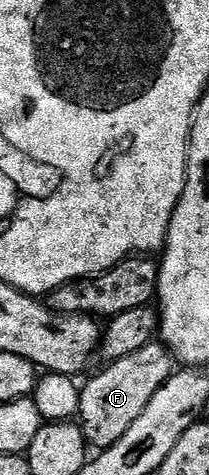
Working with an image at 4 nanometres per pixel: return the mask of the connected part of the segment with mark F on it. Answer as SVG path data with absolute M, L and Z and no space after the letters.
M154 339L147 343L147 347L139 347L139 351L135 351L132 355L123 355L123 359L108 362L104 367L106 369L102 373L95 374L86 385L80 386L79 424L81 430L85 432L86 442L92 448L94 445L94 450L97 451L119 443L119 439L123 439L123 435L127 435L127 427L131 427L131 423L135 423L135 419L139 419L139 415L143 415L143 407L147 407L147 403L151 403L151 395L155 395L155 391L159 391L159 387L163 387L163 383L167 383L167 379L173 376L175 358L160 340Z

